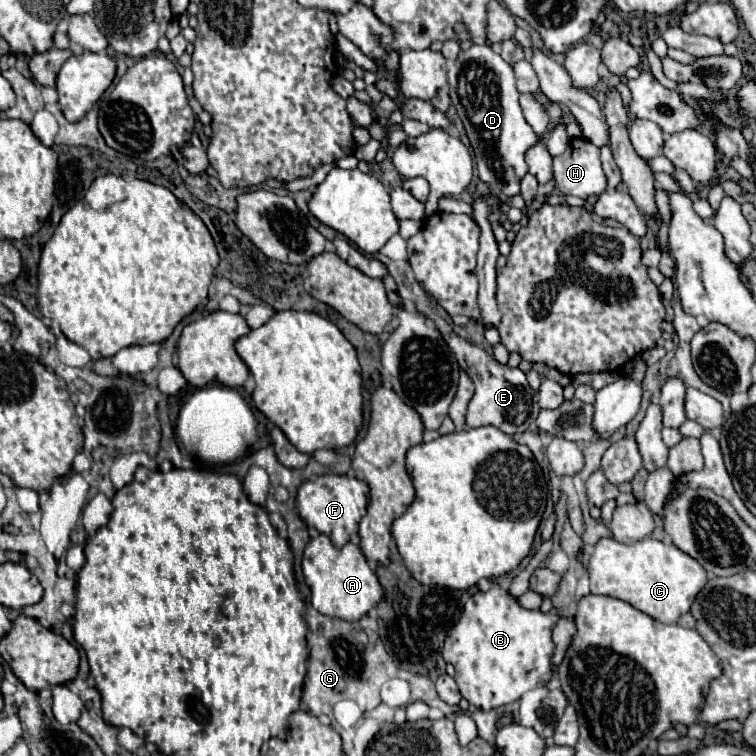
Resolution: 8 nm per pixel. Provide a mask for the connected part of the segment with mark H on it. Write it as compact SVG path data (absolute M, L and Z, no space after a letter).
M573 138L561 156L553 158L555 186L565 196L599 196L607 188L607 180L599 160L599 148L585 138Z

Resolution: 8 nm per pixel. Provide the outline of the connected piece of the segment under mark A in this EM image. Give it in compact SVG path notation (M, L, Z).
M321 534L307 544L301 566L305 584L311 590L311 602L325 616L361 620L361 616L365 616L385 598L385 588L381 588L377 574L371 570L361 548L351 542L347 542L343 548L335 548L331 540Z

